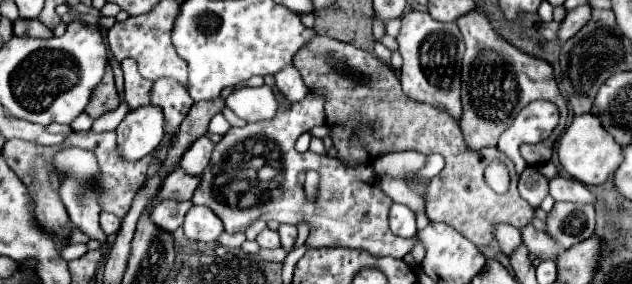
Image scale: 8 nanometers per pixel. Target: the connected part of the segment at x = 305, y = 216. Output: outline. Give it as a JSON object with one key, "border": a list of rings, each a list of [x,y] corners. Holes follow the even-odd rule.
{"border":[[[309,88],[307,96],[289,106],[279,106],[271,120],[261,120],[245,128],[229,128],[227,134],[215,144],[211,164],[201,174],[201,182],[193,194],[193,204],[209,206],[225,224],[225,232],[245,232],[255,220],[275,220],[293,226],[309,224],[307,250],[325,246],[359,248],[380,258],[403,258],[411,252],[413,242],[393,236],[387,224],[387,212],[391,200],[381,192],[379,180],[371,166],[341,166],[341,162],[317,156],[311,152],[299,154],[295,142],[303,132],[313,126],[325,124],[325,96]],[[315,170],[321,180],[315,198],[309,200],[305,188],[299,182],[301,172]],[[241,202],[251,202],[249,208],[241,208]],[[233,208],[231,212],[225,212]]]}

